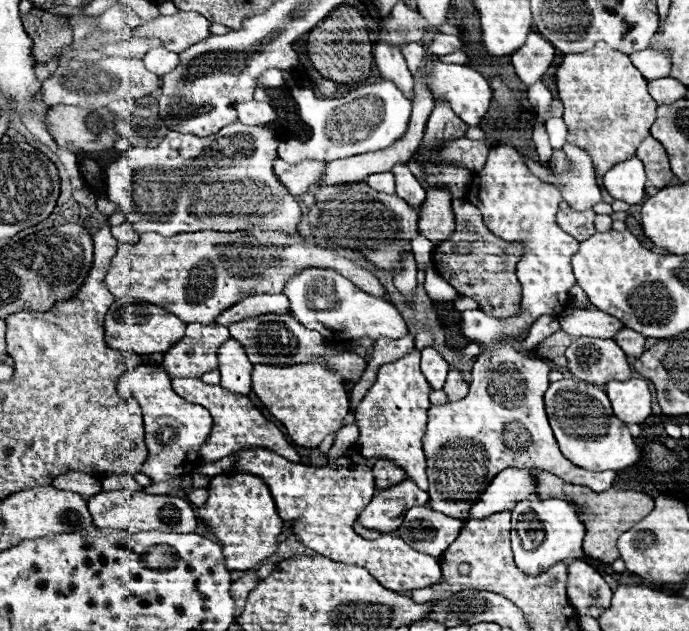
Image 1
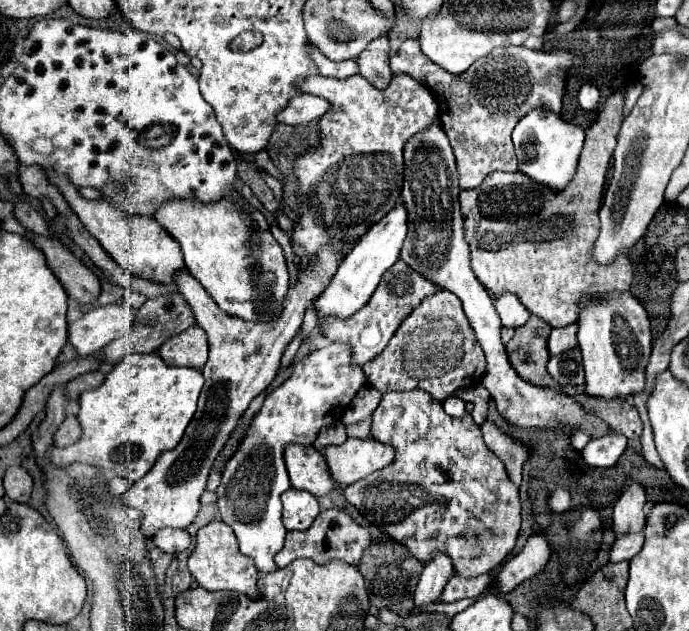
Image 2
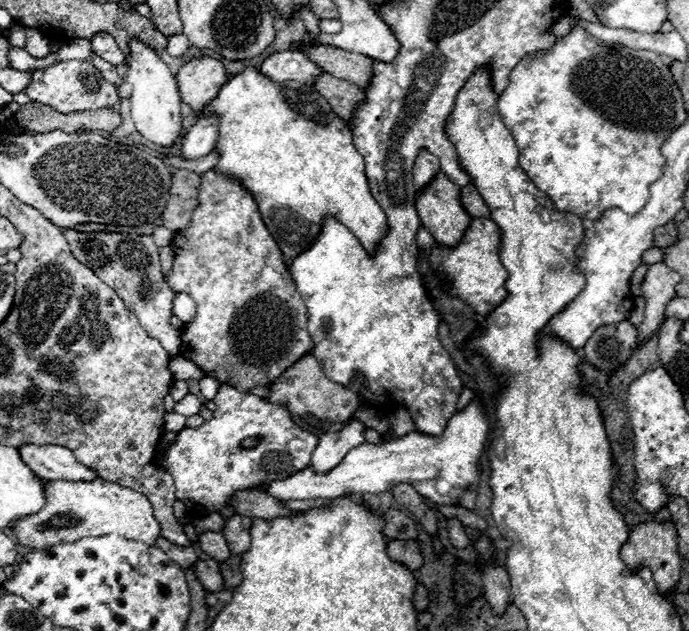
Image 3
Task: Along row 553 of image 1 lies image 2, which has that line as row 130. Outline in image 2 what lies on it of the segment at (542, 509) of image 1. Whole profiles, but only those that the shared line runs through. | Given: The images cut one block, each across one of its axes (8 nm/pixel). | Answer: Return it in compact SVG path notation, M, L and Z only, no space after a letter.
M546 106L532 108L514 128L512 142L518 156L518 170L532 180L546 184L554 190L562 190L576 174L576 164L584 146L584 130Z

